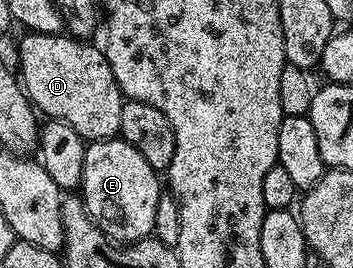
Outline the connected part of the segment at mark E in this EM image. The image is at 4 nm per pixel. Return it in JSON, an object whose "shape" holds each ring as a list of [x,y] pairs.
{"shape":[[[123,138],[98,139],[85,148],[83,177],[79,194],[94,225],[114,244],[137,243],[153,235],[155,209],[163,193],[159,173],[143,161],[139,149],[127,145]]]}

